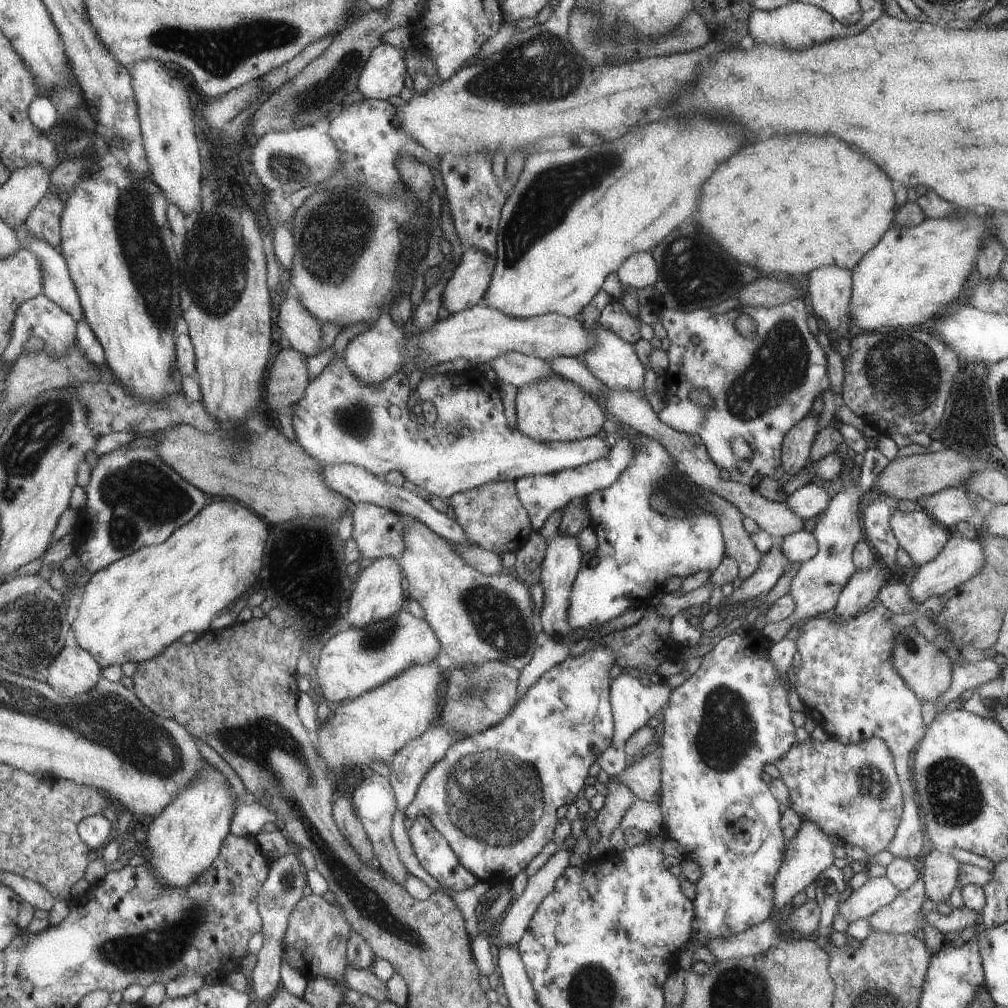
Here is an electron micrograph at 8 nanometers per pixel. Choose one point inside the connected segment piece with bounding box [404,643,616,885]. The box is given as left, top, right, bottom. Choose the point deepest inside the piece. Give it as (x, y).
(494, 795)

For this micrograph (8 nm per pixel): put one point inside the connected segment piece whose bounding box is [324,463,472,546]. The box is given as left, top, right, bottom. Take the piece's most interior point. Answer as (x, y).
(357, 484)

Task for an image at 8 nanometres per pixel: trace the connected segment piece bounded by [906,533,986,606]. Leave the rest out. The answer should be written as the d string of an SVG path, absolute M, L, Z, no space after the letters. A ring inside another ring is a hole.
M953 534L936 559L916 567L906 579L912 594L910 598L922 606L924 600L928 600L930 596L941 596L955 586L970 580L972 576L976 576L984 568L984 562L986 562L986 556L979 538L970 540L962 534Z

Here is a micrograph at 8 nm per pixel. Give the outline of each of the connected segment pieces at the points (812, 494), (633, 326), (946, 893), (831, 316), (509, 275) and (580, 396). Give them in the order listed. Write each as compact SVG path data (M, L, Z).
M806 483L788 495L788 508L802 520L821 516L830 504L830 496L822 486Z
M618 298L606 305L597 323L617 333L618 336L622 337L622 340L629 341L630 344L640 340L638 322L624 310L624 306L618 302Z
M941 848L933 849L925 858L921 877L926 880L926 896L938 903L946 902L958 885L961 863Z
M825 266L809 272L808 276L812 312L822 318L830 330L849 337L854 332L851 326L853 271Z
M664 116L659 121L634 128L632 132L624 134L620 140L614 140L614 142L604 142L604 144L598 144L598 146L592 146L592 148L572 146L564 152L546 151L545 153L535 152L530 154L525 160L518 182L512 187L510 196L508 196L501 210L497 232L497 253L495 254L496 266L494 266L493 279L482 301L484 304L488 304L490 308L498 308L500 312L517 318L528 318L550 313L574 317L574 314L578 314L598 294L598 290L602 288L602 284L604 284L604 280L610 272L618 270L622 263L634 252L651 252L668 232L672 232L682 220L686 220L694 212L702 182L706 178L710 178L710 174L714 172L714 168L720 162L726 162L728 156L732 156L736 152L740 142L742 142L742 130L738 126L712 122L708 118L676 120L672 116Z
M555 373L544 380L517 388L516 418L518 430L532 440L546 443L582 440L598 434L607 418L602 407L588 391Z

